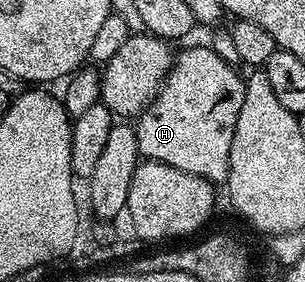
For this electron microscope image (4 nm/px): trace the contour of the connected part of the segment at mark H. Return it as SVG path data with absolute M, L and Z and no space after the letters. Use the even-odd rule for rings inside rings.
M187 48L172 59L159 92L133 124L143 160L156 160L212 182L226 181L237 114L245 102L244 77L228 60L211 48Z

